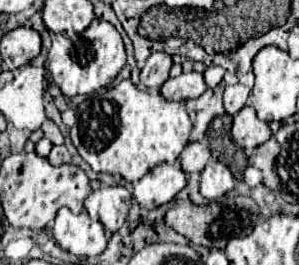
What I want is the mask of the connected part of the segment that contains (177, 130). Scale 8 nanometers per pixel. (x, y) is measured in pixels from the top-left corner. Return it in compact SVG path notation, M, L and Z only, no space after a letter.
M121 81L111 89L97 91L89 95L77 107L77 125L71 127L71 139L79 155L91 165L97 173L119 173L125 181L137 183L149 169L159 163L175 163L183 147L189 143L191 121L185 111L183 101L167 101L159 93L145 93L137 89L131 81Z

